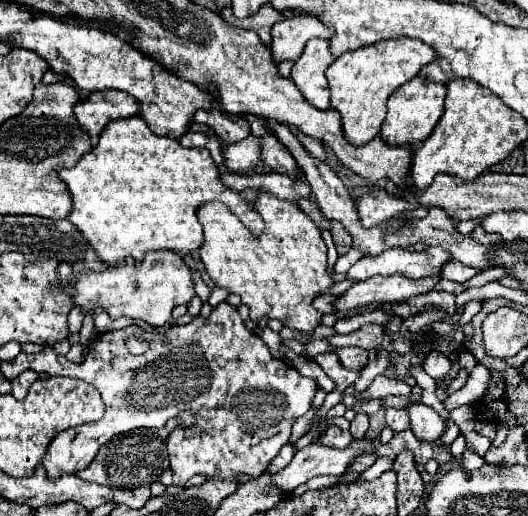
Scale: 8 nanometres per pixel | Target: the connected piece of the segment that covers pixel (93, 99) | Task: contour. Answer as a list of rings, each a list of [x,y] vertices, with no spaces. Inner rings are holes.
[[[120,90],[92,92],[74,106],[74,116],[80,128],[90,136],[92,146],[98,144],[100,132],[110,120],[130,118],[136,116],[138,112],[140,112],[138,102]]]

